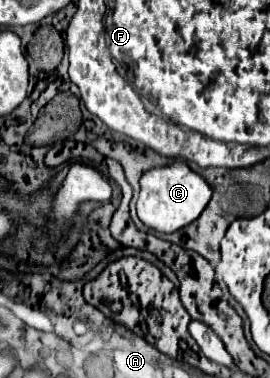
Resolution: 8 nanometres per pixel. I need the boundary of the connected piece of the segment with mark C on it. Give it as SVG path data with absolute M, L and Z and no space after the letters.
M175 161L167 167L151 169L141 177L137 215L147 227L159 233L175 233L177 229L195 221L205 209L205 205L209 203L209 199L211 199L211 187L197 173L193 173L185 163Z

